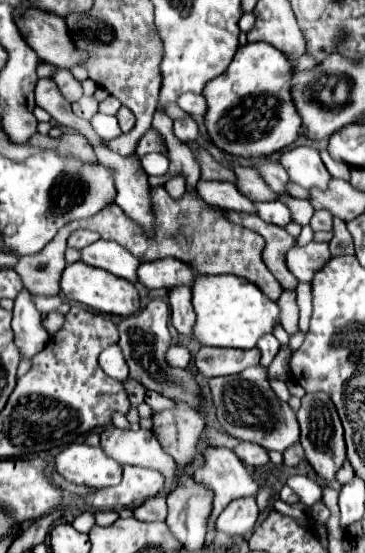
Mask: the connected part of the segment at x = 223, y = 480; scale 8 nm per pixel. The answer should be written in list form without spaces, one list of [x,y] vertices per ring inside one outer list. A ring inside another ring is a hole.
[[[205,448],[203,450],[203,466],[197,470],[195,480],[209,486],[215,492],[213,500],[213,514],[209,520],[209,532],[207,536],[213,536],[213,520],[219,516],[219,512],[235,498],[241,496],[255,496],[259,490],[259,484],[249,474],[249,470],[239,462],[233,450],[229,448]]]

